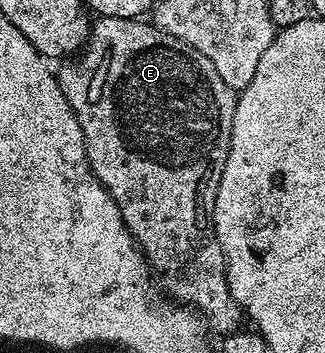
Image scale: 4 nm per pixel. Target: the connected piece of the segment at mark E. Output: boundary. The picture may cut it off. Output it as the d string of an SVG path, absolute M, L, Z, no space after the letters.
M98 16L90 25L90 36L84 47L77 55L67 59L63 64L66 65L60 70L57 69L56 72L58 85L64 90L64 98L68 98L68 106L72 106L72 110L76 114L76 122L80 122L80 130L84 130L84 146L90 169L94 172L94 177L106 187L108 194L112 194L112 198L124 218L126 228L132 234L134 241L138 243L138 247L141 248L142 255L146 257L146 262L150 265L153 275L160 281L161 287L163 284L175 296L171 297L179 305L197 310L202 319L206 321L211 333L229 334L239 331L244 324L244 313L236 302L236 298L232 298L232 290L228 290L224 250L214 233L214 199L224 170L224 162L228 158L230 149L232 118L236 103L235 89L229 88L224 82L224 78L220 78L220 74L216 74L216 66L212 66L212 62L208 62L208 58L204 58L204 54L200 54L200 50L188 46L188 42L160 30L152 22L147 22L142 18L129 20L115 16Z

